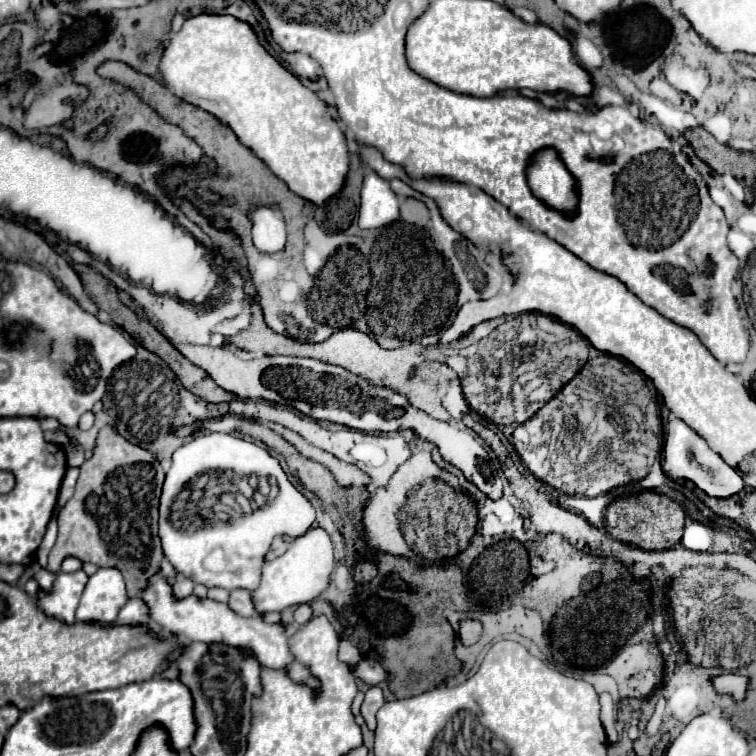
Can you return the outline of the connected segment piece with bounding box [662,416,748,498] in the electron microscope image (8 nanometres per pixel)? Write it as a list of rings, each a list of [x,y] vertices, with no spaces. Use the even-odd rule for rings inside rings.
[[[672,416],[668,422],[662,468],[670,468],[668,476],[672,476],[672,470],[676,468],[678,472],[682,472],[684,478],[692,480],[702,492],[706,492],[712,498],[732,498],[748,486],[744,480],[744,474],[738,468],[726,464],[724,458],[720,454],[716,454],[698,432],[694,432],[684,420],[680,420],[676,416]]]

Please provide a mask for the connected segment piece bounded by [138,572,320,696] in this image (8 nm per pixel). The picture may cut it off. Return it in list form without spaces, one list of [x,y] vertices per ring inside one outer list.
[[[162,572],[150,576],[146,582],[146,588],[142,588],[142,592],[138,596],[148,606],[148,616],[152,620],[152,624],[156,624],[164,630],[176,632],[188,642],[204,642],[204,644],[222,642],[226,646],[238,648],[242,654],[256,658],[262,668],[286,670],[286,674],[292,682],[312,688],[314,696],[320,694],[320,680],[310,672],[310,666],[302,664],[300,660],[296,660],[296,656],[292,656],[290,644],[288,644],[288,632],[286,632],[284,624],[280,624],[280,622],[268,624],[262,618],[246,618],[246,616],[236,614],[228,604],[210,600],[210,598],[198,598],[194,594],[190,594],[186,598],[176,598],[170,582],[166,580],[166,576]]]

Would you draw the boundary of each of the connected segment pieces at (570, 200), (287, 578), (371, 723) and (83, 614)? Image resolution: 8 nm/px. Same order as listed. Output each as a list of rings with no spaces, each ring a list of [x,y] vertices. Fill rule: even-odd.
[[[552,148],[536,154],[536,160],[528,166],[528,184],[532,192],[536,192],[536,196],[546,204],[552,204],[552,208],[560,208],[564,212],[572,212],[572,208],[576,208],[574,180]]]
[[[320,526],[310,528],[306,534],[292,538],[290,548],[282,556],[266,562],[260,586],[254,592],[256,610],[262,614],[282,612],[288,606],[300,606],[316,600],[322,592],[328,590],[332,570],[334,570],[334,544],[328,532]]]
[[[370,686],[364,698],[364,704],[362,704],[362,716],[368,728],[376,728],[376,712],[382,704],[384,704],[382,690],[378,686]]]
[[[98,568],[84,588],[76,620],[112,624],[118,610],[126,604],[126,582],[118,568]]]

